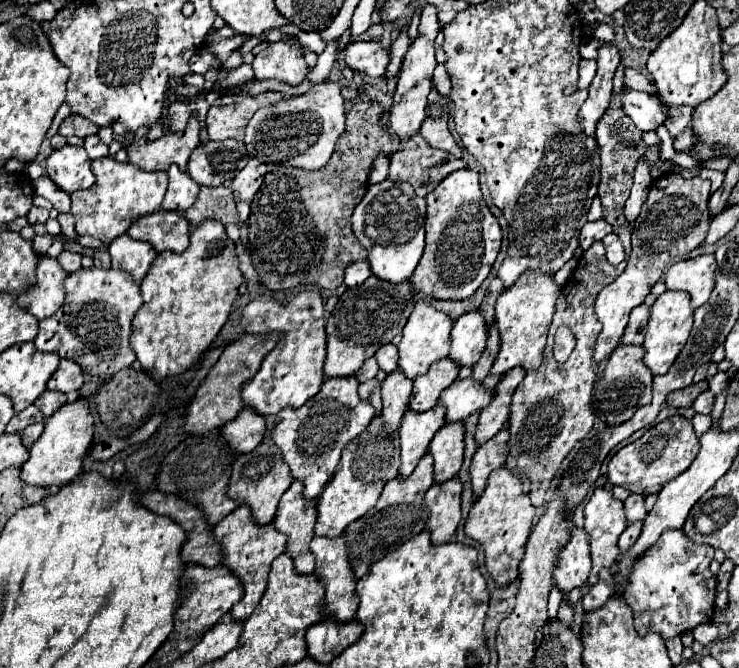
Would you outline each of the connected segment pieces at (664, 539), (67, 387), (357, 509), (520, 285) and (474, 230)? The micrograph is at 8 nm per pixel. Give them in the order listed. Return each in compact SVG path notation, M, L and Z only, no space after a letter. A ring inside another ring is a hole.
M666 530L656 546L644 552L644 558L636 562L626 604L634 612L634 628L640 636L650 632L660 634L664 640L682 636L694 630L702 622L712 622L716 576L710 572L710 560L714 558L712 546L700 546L688 540L682 530Z
M62 358L58 370L48 380L48 390L58 390L58 392L74 396L80 390L82 382L84 382L82 368L76 362L70 362L68 358Z
M378 414L374 422L354 442L350 442L344 448L336 474L316 500L318 516L314 534L326 538L338 538L348 524L352 524L354 520L358 520L360 516L364 516L368 510L374 508L384 484L398 476L398 466L400 466L400 444L396 442L396 432L388 434L388 430L380 426L380 414Z
M528 270L528 274L522 274L514 286L506 288L500 294L500 298L496 300L496 318L494 318L494 324L500 332L500 350L490 368L490 374L504 374L514 366L522 366L526 372L538 370L558 294L560 288L554 284L552 274L536 274L532 270Z
M478 170L452 172L426 196L426 202L426 248L412 274L412 288L430 300L466 300L488 278L502 238L500 224L482 198Z

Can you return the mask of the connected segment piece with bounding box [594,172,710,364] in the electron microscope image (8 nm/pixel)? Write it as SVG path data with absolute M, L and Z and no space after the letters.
M668 172L652 182L648 198L642 204L640 216L634 220L632 226L632 252L628 258L628 266L612 284L608 284L598 294L594 304L596 318L602 324L602 332L598 334L594 346L596 364L602 364L620 344L622 332L628 324L628 314L632 312L632 308L644 302L650 292L650 286L660 280L662 270L668 268L672 262L684 258L690 250L704 242L710 224L708 196L710 180L702 180L698 176L684 178L678 172Z

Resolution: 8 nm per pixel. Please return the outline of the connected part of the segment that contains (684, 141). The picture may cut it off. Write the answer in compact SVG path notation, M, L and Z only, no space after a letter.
M686 128L674 142L674 148L676 152L690 152L690 148L694 146L694 138L692 138L692 130Z

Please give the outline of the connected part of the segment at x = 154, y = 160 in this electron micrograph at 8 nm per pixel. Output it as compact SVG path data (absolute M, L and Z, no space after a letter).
M190 118L184 132L164 134L160 140L154 142L136 140L126 148L130 164L138 166L140 170L164 170L164 172L172 164L178 164L178 168L186 172L190 154L200 144L198 132L200 132L198 120Z

